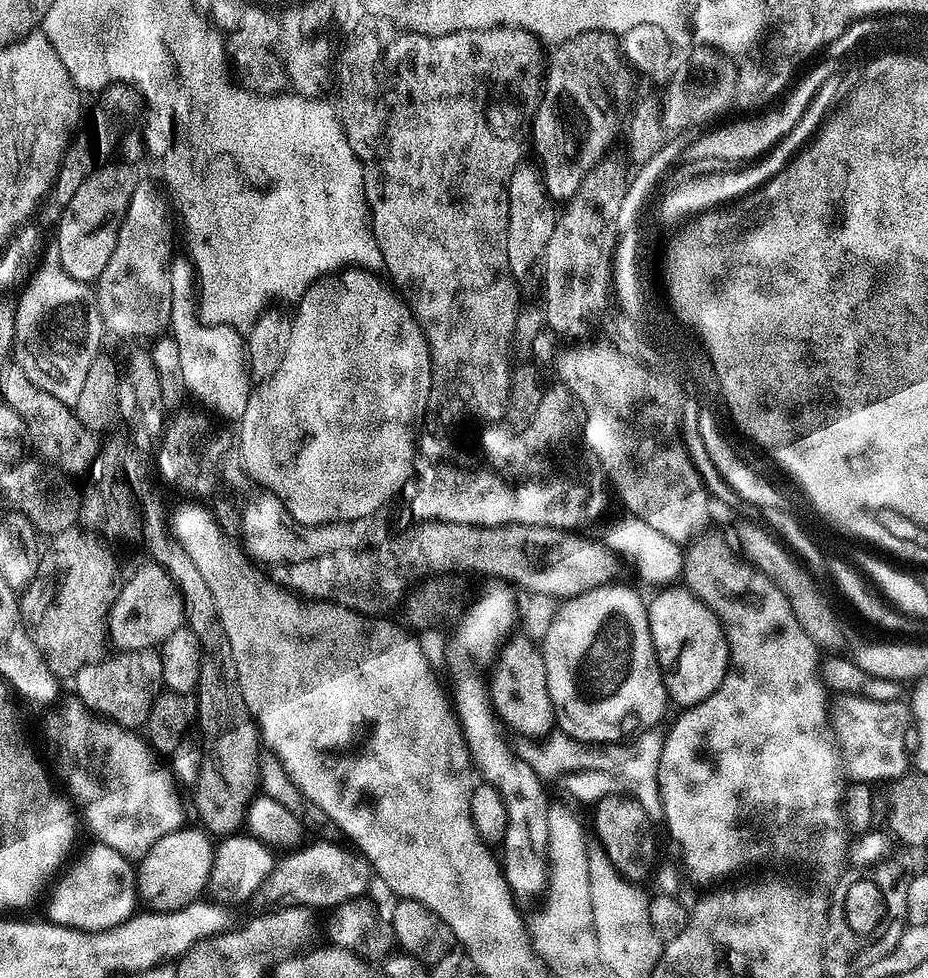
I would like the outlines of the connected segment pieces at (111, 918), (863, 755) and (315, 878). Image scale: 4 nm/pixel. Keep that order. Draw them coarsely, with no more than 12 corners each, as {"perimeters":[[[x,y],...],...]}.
{"perimeters":[[[92,842],[47,889],[47,919],[110,930],[138,908],[129,861]],[[837,695],[830,731],[845,773],[891,782],[910,768],[910,708]],[[336,844],[281,855],[255,903],[331,910],[367,893],[370,869]]]}

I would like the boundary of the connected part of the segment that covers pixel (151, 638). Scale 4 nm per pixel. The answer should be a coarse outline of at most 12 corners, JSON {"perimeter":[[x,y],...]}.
{"perimeter":[[143,563],[115,593],[113,649],[155,649],[185,623],[184,598]]}

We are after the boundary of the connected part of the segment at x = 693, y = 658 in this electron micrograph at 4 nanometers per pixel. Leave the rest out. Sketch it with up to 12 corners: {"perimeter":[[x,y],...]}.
{"perimeter":[[684,586],[647,601],[668,699],[702,703],[728,669],[716,616]]}

